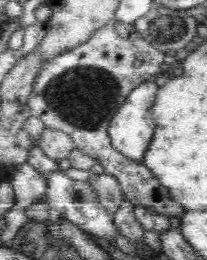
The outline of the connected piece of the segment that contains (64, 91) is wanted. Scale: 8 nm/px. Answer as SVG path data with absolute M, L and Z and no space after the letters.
M113 18L73 48L59 50L49 58L39 54L39 70L28 96L28 107L32 116L41 118L47 128L68 134L77 148L96 158L106 172L116 176L126 200L133 206L141 206L168 220L182 221L187 214L184 204L172 197L145 163L130 161L117 153L108 135L113 115L134 88L147 83L149 76L161 70L163 58L165 52L145 40L135 23Z

